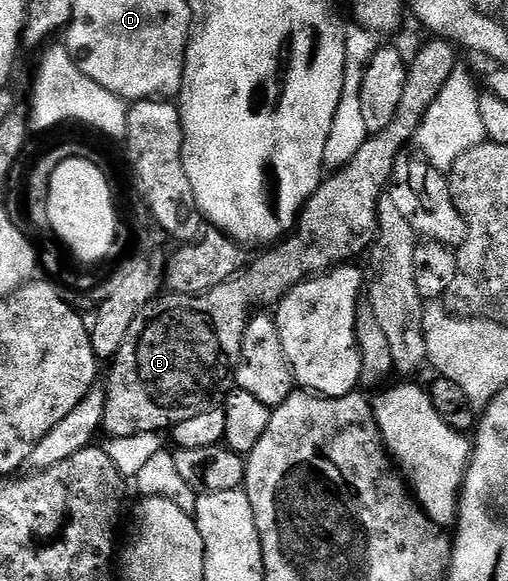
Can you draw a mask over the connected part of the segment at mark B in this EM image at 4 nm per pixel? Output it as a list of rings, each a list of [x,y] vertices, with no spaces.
[[[430,40],[415,54],[415,59],[410,59],[407,67],[407,75],[405,76],[405,88],[401,91],[401,104],[397,104],[397,116],[393,116],[393,120],[383,130],[374,131],[367,139],[365,144],[361,144],[361,148],[357,148],[357,156],[353,156],[353,160],[349,160],[338,170],[328,173],[323,181],[319,183],[318,188],[311,194],[311,199],[303,205],[303,209],[297,219],[297,225],[294,227],[293,233],[286,240],[280,241],[278,244],[272,245],[259,259],[252,261],[241,273],[229,279],[225,284],[217,284],[217,288],[213,288],[204,294],[172,294],[164,293],[162,296],[155,298],[144,310],[137,316],[137,320],[133,320],[133,324],[129,324],[129,333],[125,336],[125,344],[121,344],[119,351],[115,353],[113,361],[110,363],[111,371],[107,374],[107,383],[105,389],[107,391],[107,403],[105,404],[105,416],[103,417],[102,433],[108,439],[113,438],[128,438],[129,436],[137,436],[141,432],[153,432],[159,434],[163,430],[170,431],[177,424],[181,424],[181,420],[190,420],[193,416],[201,416],[201,412],[209,412],[212,408],[218,407],[221,400],[226,399],[227,395],[233,389],[235,381],[235,367],[239,365],[239,353],[241,352],[241,344],[245,336],[245,328],[248,322],[253,317],[253,309],[251,306],[259,306],[255,308],[271,308],[282,300],[282,298],[291,291],[295,286],[307,281],[308,278],[316,277],[320,274],[327,273],[328,270],[342,266],[355,260],[358,254],[366,255],[375,243],[375,238],[378,236],[378,206],[379,198],[385,194],[383,185],[392,181],[395,172],[395,161],[399,154],[404,153],[408,149],[409,143],[414,139],[417,128],[423,122],[425,112],[429,112],[429,104],[433,104],[433,100],[437,98],[441,88],[449,80],[449,76],[457,69],[455,62],[456,47],[447,40]]]

